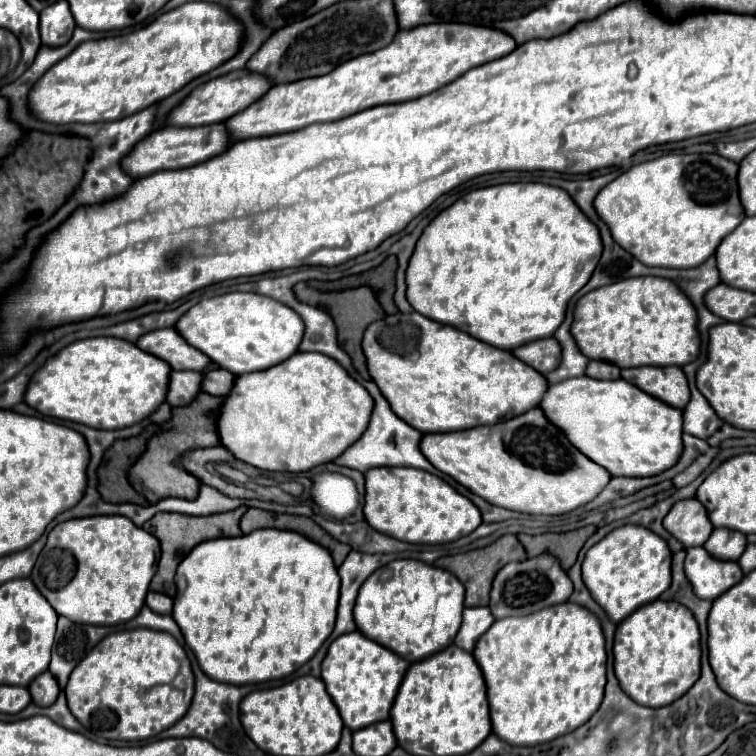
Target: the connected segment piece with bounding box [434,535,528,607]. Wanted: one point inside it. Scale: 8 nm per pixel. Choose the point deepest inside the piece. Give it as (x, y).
(476, 569)

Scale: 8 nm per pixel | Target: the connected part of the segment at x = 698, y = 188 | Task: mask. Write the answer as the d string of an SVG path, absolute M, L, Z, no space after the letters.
M664 155L630 167L594 199L594 209L608 225L612 239L648 267L690 269L712 257L720 241L740 225L744 209L738 199L738 165L720 155Z

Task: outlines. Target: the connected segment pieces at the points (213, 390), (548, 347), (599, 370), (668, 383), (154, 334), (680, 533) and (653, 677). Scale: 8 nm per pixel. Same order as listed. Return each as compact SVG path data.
M216 369L216 371L208 371L200 383L202 391L208 393L208 395L214 395L214 397L224 397L232 385L234 385L234 379L236 375L228 373L226 369Z
M554 337L526 343L518 349L514 349L512 353L514 353L514 357L524 361L532 369L536 369L538 373L550 373L560 363L560 345Z
M590 361L586 367L586 375L594 377L594 379L618 379L620 369L606 361Z
M634 367L622 369L622 379L634 383L644 393L658 397L662 403L684 409L690 401L686 375L680 367Z
M176 329L150 331L136 341L136 347L140 347L142 351L166 361L172 369L202 371L206 365L210 365L210 359L204 353L200 353L198 349L190 347L176 333Z
M694 497L674 503L670 513L664 517L664 527L678 541L682 541L684 547L704 545L714 529L708 519L706 507Z
M652 601L638 607L616 629L614 671L628 697L644 707L664 707L682 697L700 677L700 631L690 609L676 601Z

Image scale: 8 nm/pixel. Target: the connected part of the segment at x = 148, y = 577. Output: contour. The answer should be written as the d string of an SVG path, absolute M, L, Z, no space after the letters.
M122 515L58 523L38 555L30 579L58 615L88 625L118 625L138 615L158 567L158 539Z

